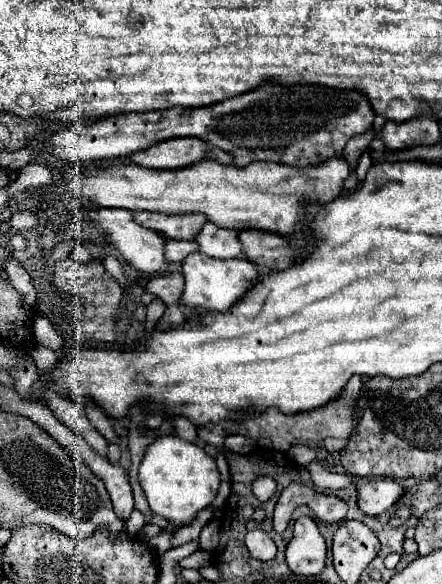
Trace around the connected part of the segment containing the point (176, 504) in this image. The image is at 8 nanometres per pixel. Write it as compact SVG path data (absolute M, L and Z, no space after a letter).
M162 436L148 446L146 456L140 464L140 484L144 488L150 510L170 522L170 528L164 528L152 540L152 546L158 554L164 554L172 548L172 534L178 528L192 524L198 512L214 502L220 482L222 478L216 460L208 456L200 446L190 444L178 436Z

